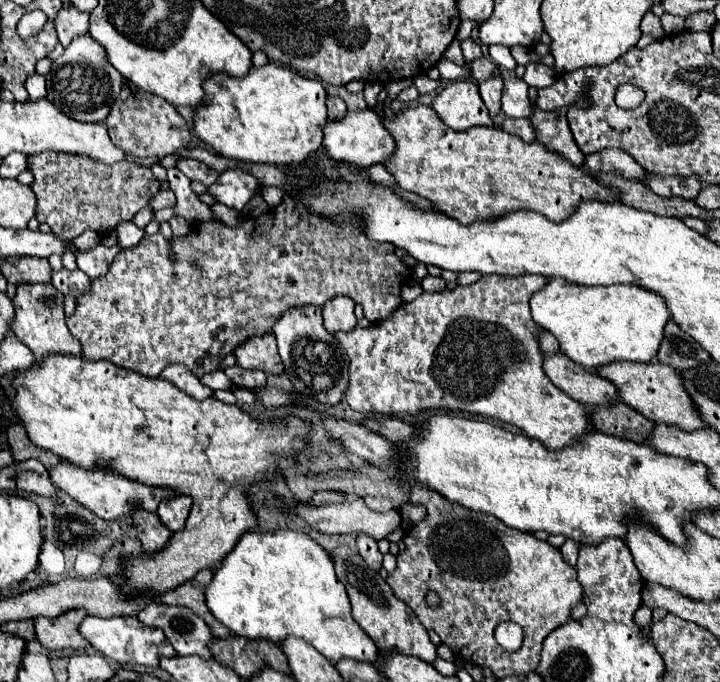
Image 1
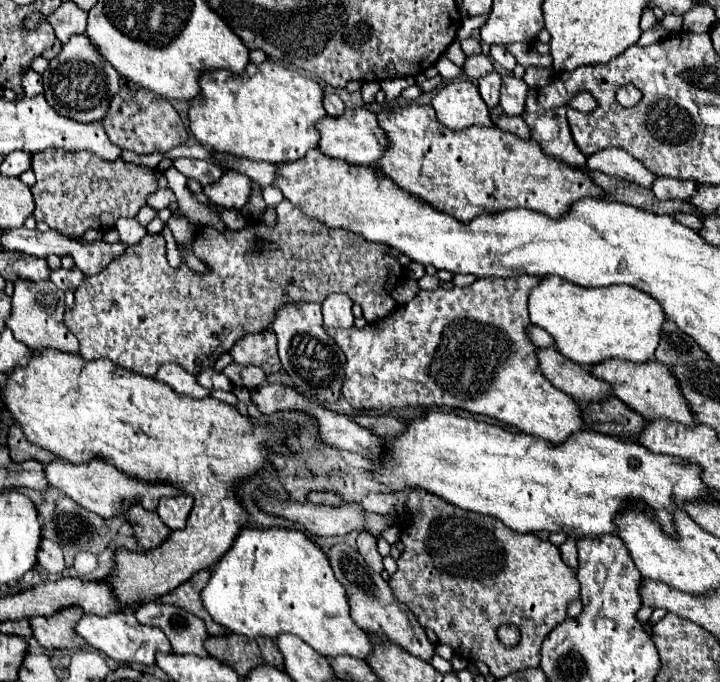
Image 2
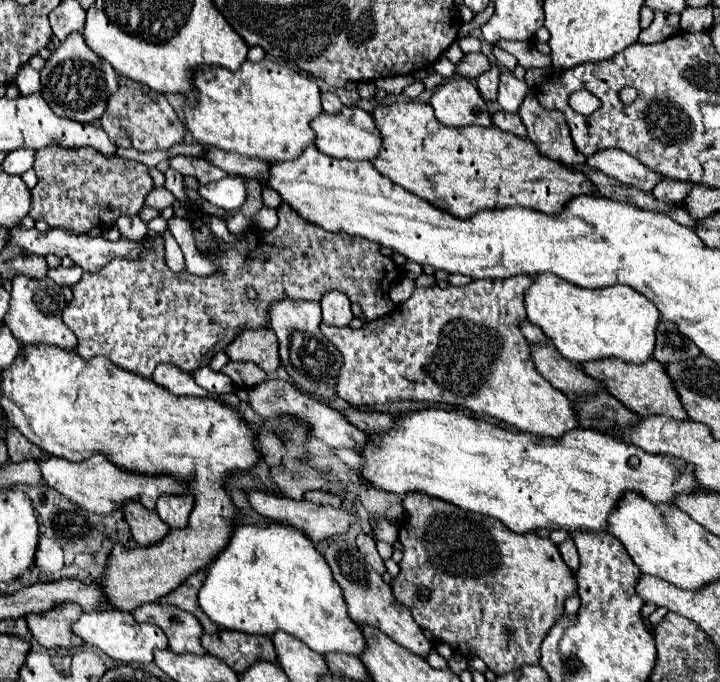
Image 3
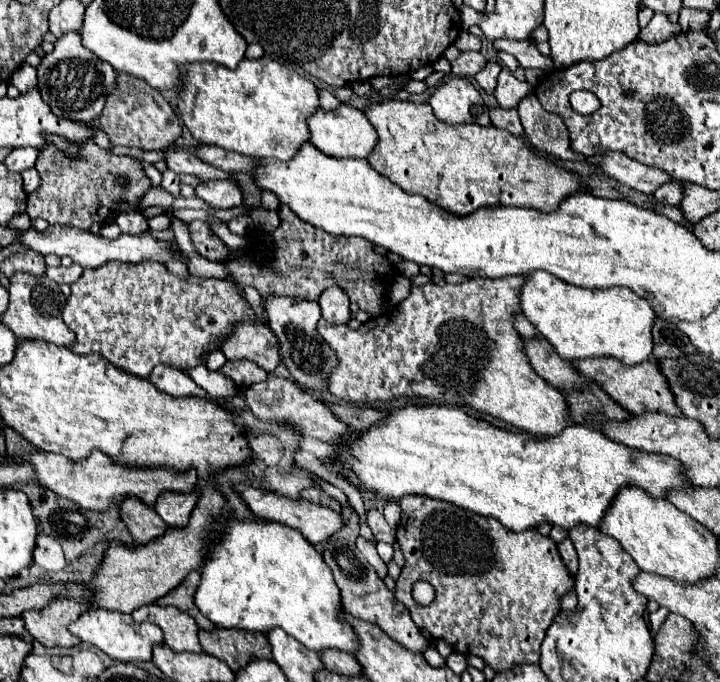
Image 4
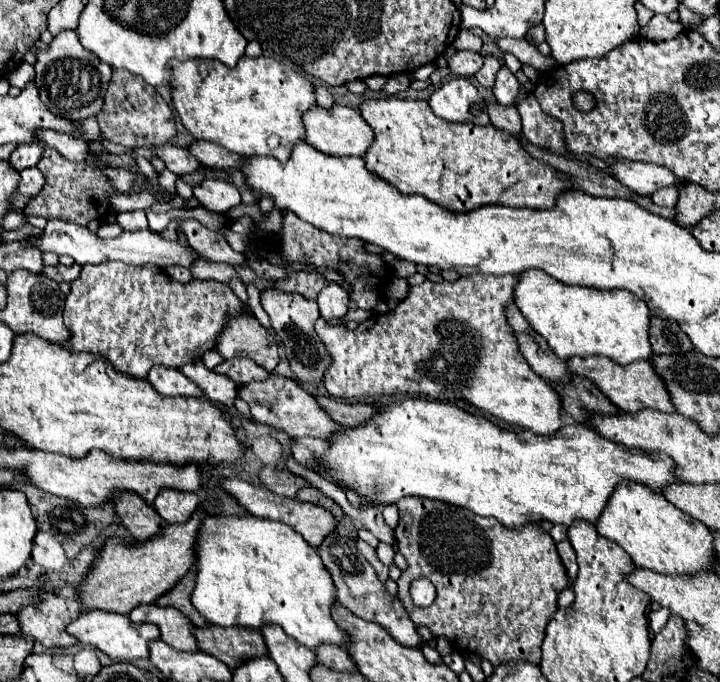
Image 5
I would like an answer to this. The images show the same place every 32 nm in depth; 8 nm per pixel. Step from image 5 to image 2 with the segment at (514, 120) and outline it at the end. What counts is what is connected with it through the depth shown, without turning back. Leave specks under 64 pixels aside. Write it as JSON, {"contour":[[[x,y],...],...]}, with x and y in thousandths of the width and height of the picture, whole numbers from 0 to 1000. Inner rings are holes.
{"contour":[[[694,170],[694,176],[689,179],[692,188],[697,188],[700,194],[711,194],[717,199],[722,199],[725,205],[736,205],[739,196],[736,196],[736,185],[728,179],[725,170]]]}

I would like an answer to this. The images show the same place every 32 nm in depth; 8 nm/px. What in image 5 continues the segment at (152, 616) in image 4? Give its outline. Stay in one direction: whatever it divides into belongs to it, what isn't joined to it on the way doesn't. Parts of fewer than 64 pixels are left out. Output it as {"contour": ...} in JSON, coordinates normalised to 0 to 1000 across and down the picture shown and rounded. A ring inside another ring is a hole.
{"contour":[[[203,886],[192,889],[181,897],[183,912],[208,912],[222,921],[225,938],[239,947],[242,953],[256,953],[256,956],[275,956],[272,933],[267,933],[267,909],[256,903],[244,891],[222,891],[217,886]]]}

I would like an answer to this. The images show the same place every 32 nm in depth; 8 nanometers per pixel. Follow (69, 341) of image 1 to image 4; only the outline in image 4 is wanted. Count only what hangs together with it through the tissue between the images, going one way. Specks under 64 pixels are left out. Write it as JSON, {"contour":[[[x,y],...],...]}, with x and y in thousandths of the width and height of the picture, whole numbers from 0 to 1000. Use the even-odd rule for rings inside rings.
{"contour":[[[22,399],[14,408],[14,449],[3,463],[3,475],[8,475],[25,499],[61,499],[97,510],[106,501],[106,496],[100,484],[86,472],[89,446],[92,437],[75,411],[69,411],[67,405],[50,408],[33,399]]]}

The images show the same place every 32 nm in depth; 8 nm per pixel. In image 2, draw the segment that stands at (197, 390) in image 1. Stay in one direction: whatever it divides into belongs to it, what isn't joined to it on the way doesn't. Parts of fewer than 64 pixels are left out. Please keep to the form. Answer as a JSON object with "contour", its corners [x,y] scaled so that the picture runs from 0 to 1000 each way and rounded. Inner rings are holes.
{"contour":[[[228,534],[228,540],[219,543],[217,557],[231,560],[247,578],[258,578],[258,581],[267,581],[267,584],[275,584],[275,587],[292,581],[292,572],[283,569],[283,566],[278,566],[275,557],[272,557],[272,551],[267,551],[264,545],[258,545],[247,534]]]}

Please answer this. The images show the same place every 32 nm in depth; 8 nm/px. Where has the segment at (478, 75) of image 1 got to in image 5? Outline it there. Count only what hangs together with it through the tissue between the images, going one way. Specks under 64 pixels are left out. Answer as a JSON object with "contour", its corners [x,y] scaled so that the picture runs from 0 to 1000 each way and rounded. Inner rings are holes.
{"contour":[[[633,76],[625,88],[622,88],[622,97],[628,103],[628,109],[633,111],[658,111],[672,94],[672,82],[664,79],[664,76]]]}

